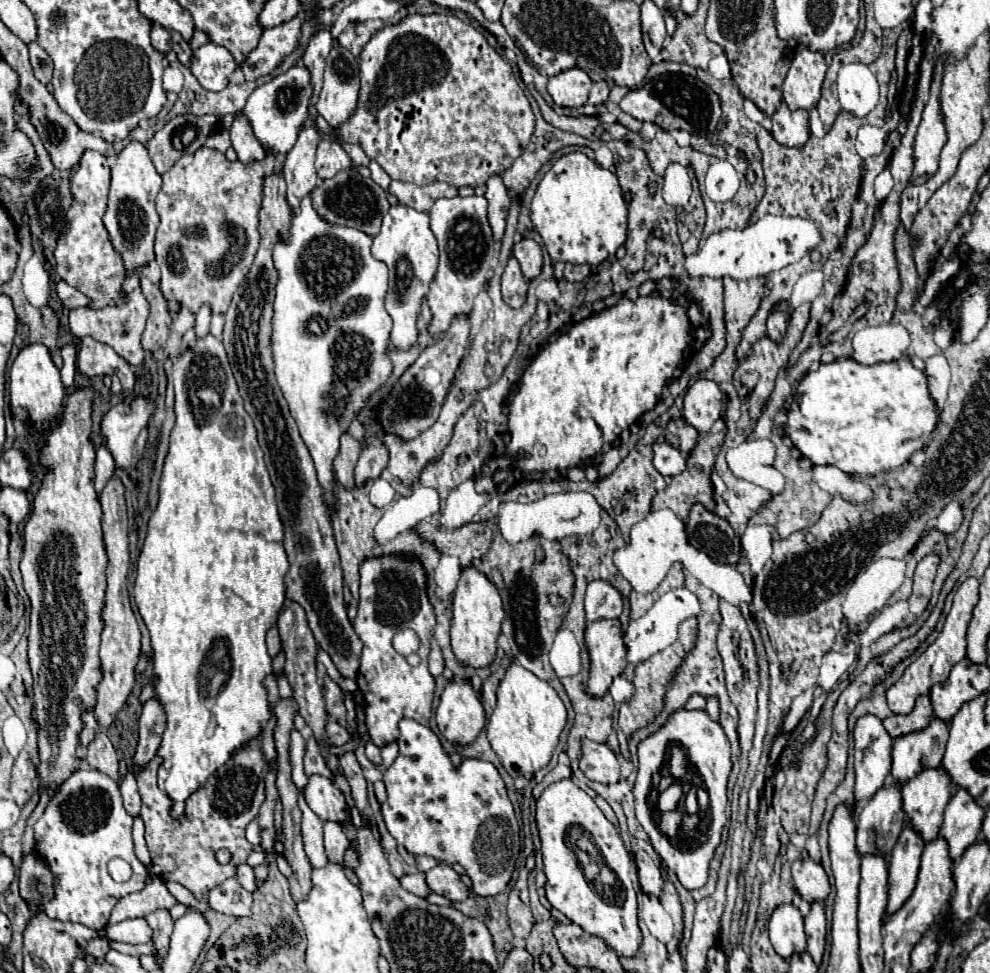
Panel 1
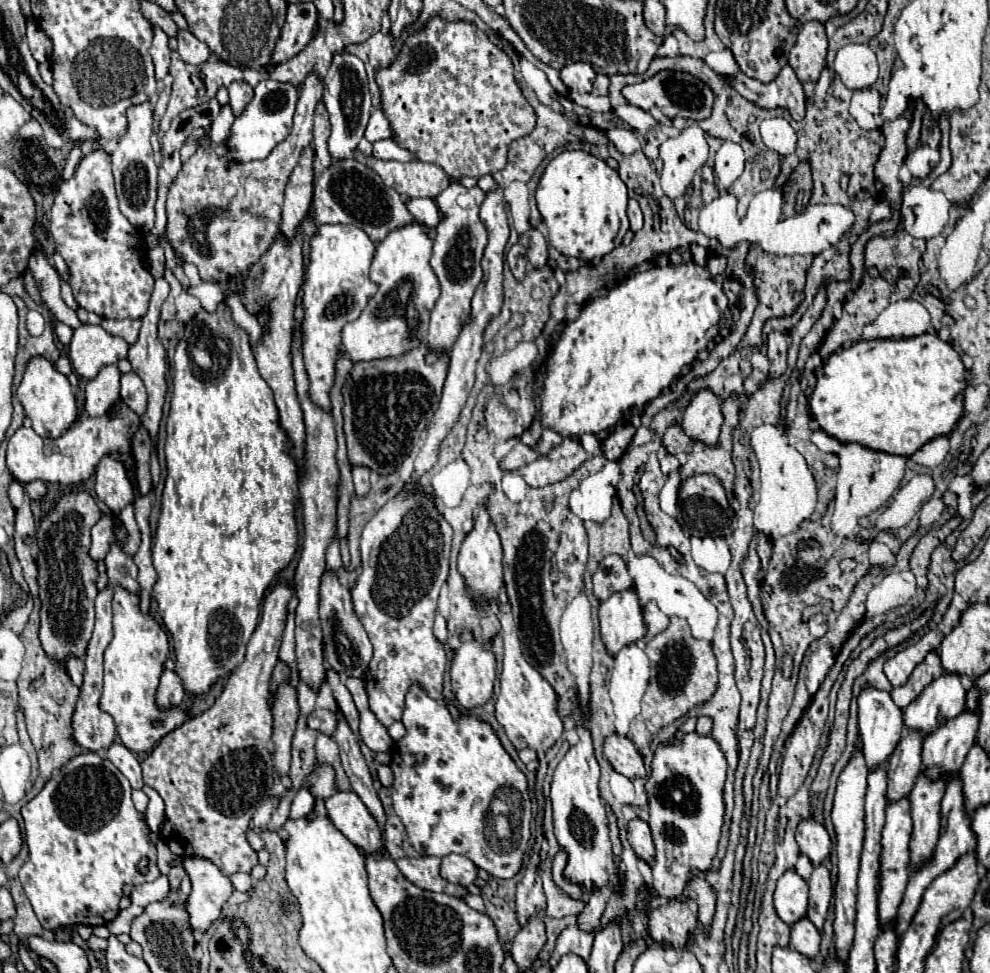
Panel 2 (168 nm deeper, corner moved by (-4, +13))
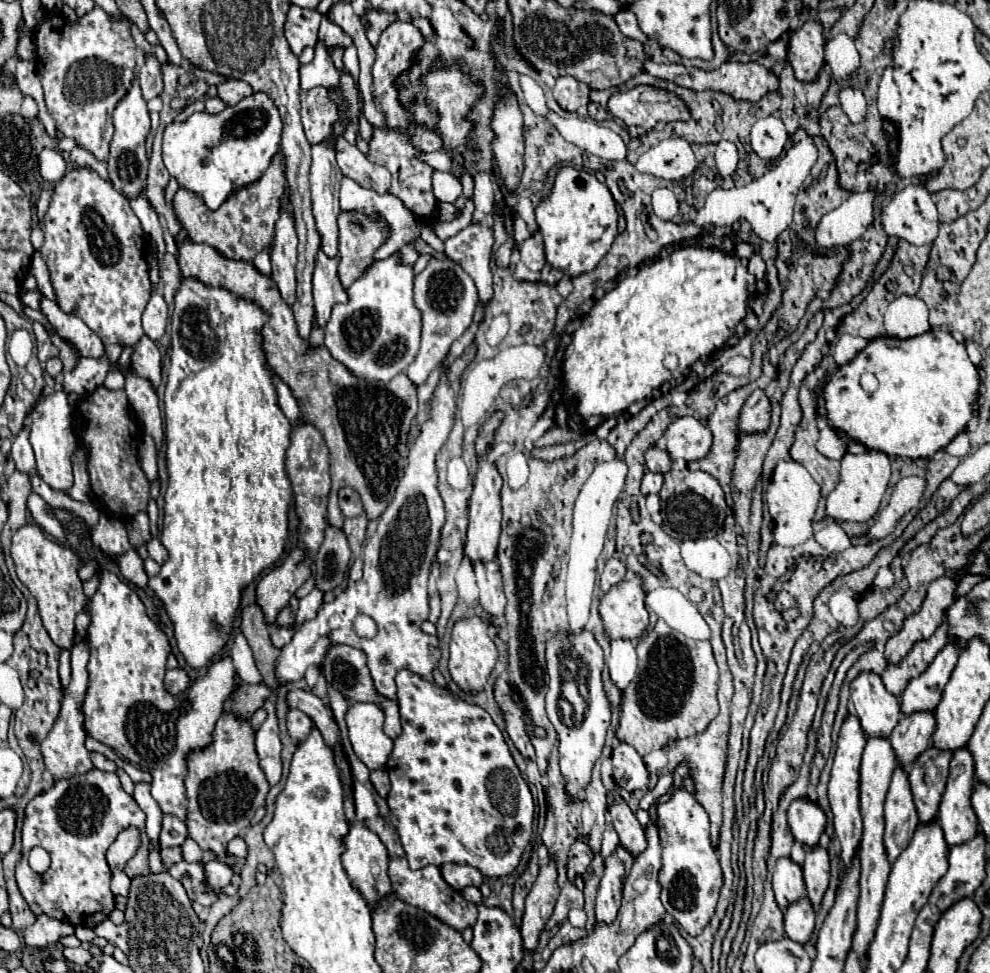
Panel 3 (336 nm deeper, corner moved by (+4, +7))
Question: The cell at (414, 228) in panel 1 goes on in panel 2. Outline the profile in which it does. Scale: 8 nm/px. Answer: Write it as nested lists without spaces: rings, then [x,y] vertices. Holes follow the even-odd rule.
[[[414,220],[392,230],[378,242],[370,266],[370,280],[378,284],[380,292],[374,294],[360,318],[348,322],[342,330],[342,342],[352,362],[398,356],[426,340],[430,310],[440,296],[438,276],[430,266],[432,238],[428,236],[428,230],[430,226]]]

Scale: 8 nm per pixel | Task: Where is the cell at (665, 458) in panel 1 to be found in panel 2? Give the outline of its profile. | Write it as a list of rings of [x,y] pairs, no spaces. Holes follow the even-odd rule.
[[[664,454],[664,456],[660,458],[660,468],[662,468],[662,472],[664,472],[664,474],[678,472],[680,462],[678,462],[678,458],[676,458],[676,456],[672,456],[672,454]]]

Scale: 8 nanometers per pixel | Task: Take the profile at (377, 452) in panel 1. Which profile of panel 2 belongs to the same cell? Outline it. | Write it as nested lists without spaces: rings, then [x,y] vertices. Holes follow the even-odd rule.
[[[354,466],[352,468],[354,474],[354,488],[358,496],[364,496],[370,490],[370,474],[372,470],[368,466]]]

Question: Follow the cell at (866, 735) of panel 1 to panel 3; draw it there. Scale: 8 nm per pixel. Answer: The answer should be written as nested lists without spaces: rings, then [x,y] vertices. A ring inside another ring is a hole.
[[[860,672],[850,684],[850,698],[862,722],[866,738],[888,738],[900,720],[900,698],[890,694],[874,672]]]

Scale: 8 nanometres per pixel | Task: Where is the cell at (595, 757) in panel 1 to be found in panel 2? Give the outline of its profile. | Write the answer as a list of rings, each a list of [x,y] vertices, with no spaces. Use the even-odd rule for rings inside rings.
[[[612,734],[612,736],[608,736],[604,740],[602,754],[604,754],[608,764],[616,772],[620,772],[620,774],[624,774],[628,778],[646,776],[646,768],[644,768],[642,756],[636,750],[636,746],[632,744],[632,740],[628,740],[624,736],[618,736],[618,734]]]

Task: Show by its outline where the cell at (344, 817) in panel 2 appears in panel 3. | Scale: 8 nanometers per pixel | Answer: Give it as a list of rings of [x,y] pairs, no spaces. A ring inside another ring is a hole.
[[[356,822],[354,826],[350,826],[350,832],[344,840],[346,850],[342,854],[342,864],[344,870],[350,878],[350,884],[354,884],[354,888],[358,888],[358,892],[362,894],[362,898],[366,900],[366,904],[370,906],[370,910],[384,900],[386,896],[392,894],[392,884],[388,878],[388,854],[386,854],[386,846],[380,842],[380,838],[370,832],[364,822]]]

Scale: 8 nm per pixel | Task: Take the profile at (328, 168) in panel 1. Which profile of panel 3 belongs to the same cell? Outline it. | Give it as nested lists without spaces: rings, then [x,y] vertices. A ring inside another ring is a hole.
[[[322,86],[300,92],[302,102],[302,124],[310,144],[320,144],[324,138],[332,134],[334,124],[338,122],[338,108],[334,108],[334,100],[330,100],[330,92]]]

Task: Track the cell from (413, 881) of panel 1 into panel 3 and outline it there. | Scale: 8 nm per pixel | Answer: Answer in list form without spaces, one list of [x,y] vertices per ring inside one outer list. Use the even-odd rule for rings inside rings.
[[[392,858],[390,868],[388,868],[388,876],[392,880],[394,896],[400,898],[402,902],[416,906],[416,908],[422,908],[424,912],[442,920],[444,924],[448,924],[450,928],[454,928],[458,932],[472,928],[476,924],[476,914],[478,914],[476,906],[472,902],[464,900],[464,896],[458,890],[450,888],[450,884],[446,884],[446,880],[442,880],[438,866],[426,866],[420,870],[410,870],[408,862],[404,858]]]

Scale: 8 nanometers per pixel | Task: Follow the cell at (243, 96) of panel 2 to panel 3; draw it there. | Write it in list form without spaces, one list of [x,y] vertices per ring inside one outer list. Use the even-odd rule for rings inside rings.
[[[228,78],[224,82],[218,84],[218,96],[228,104],[228,106],[234,106],[238,104],[238,100],[246,98],[254,94],[254,90],[250,88],[250,84],[242,82],[242,80],[234,80],[234,78]]]

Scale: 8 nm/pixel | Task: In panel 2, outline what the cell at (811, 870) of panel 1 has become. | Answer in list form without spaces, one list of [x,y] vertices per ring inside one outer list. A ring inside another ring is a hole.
[[[814,818],[802,820],[796,830],[796,842],[800,846],[800,854],[808,856],[812,866],[820,866],[830,856],[830,836],[822,824],[818,824]]]

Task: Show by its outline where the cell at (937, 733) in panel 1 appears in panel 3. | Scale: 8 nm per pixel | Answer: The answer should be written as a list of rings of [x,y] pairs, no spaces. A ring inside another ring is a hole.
[[[956,638],[948,640],[948,644],[934,656],[926,672],[910,680],[910,684],[900,694],[900,704],[904,714],[920,712],[920,710],[934,710],[942,698],[942,688],[950,680],[950,672],[958,660],[960,646]]]

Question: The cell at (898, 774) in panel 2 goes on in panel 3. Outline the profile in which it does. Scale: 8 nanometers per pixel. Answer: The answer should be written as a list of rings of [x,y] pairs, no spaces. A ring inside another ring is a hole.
[[[932,710],[902,714],[902,720],[896,724],[894,732],[890,734],[890,742],[898,762],[904,768],[908,768],[910,762],[914,762],[918,754],[922,754],[930,746],[930,736],[934,734],[934,728],[936,720]]]

